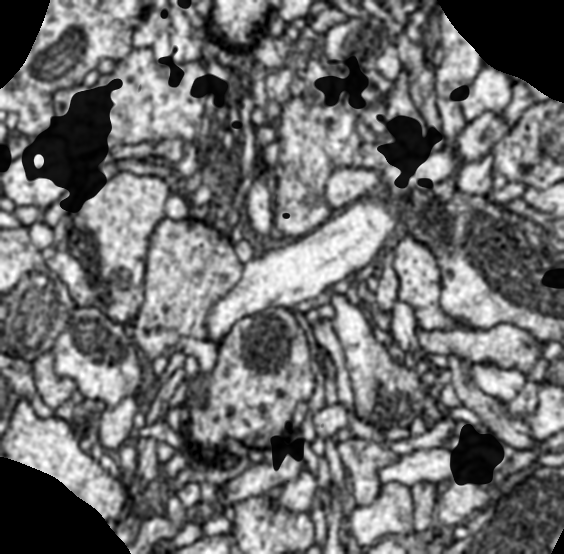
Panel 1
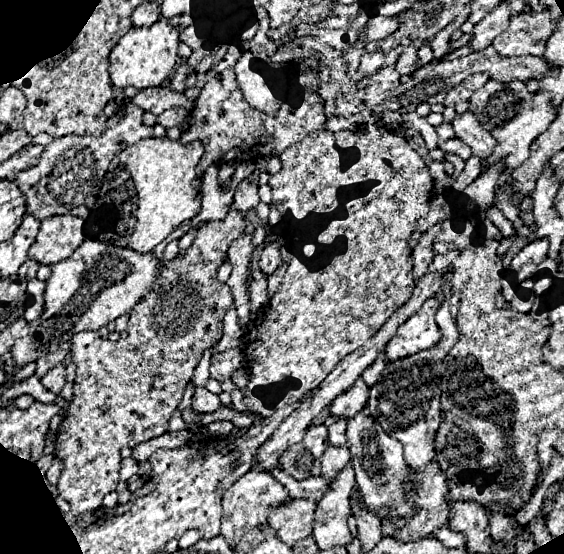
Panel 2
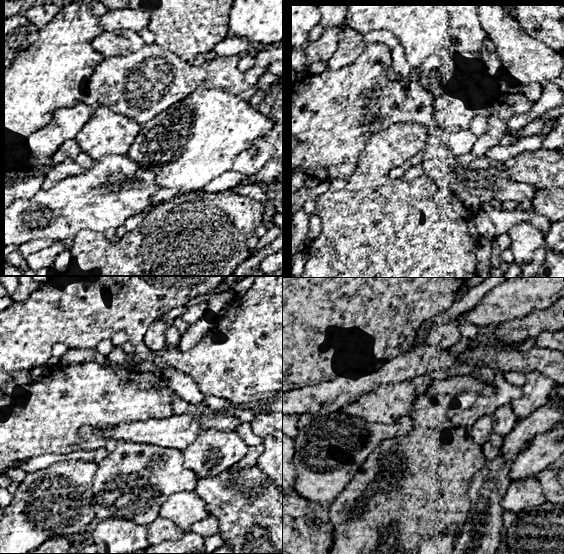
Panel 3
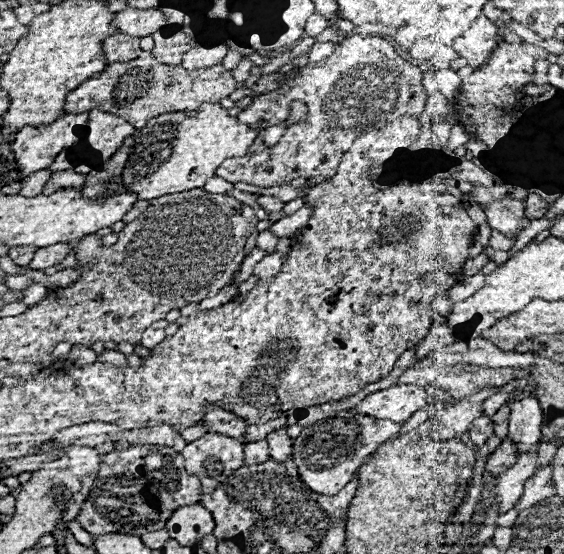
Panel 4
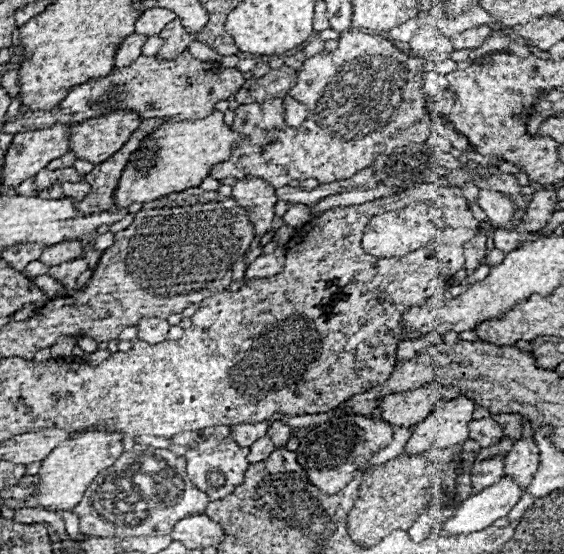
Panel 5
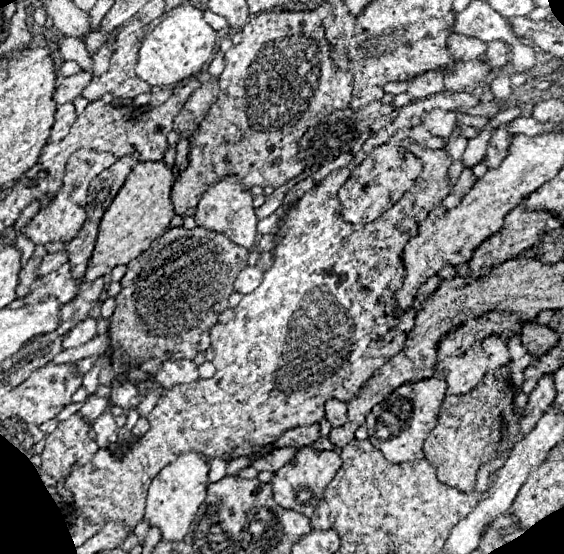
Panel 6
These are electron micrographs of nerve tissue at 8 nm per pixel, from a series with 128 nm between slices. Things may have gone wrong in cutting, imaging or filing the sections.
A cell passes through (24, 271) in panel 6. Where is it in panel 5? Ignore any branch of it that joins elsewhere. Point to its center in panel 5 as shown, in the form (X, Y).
(68, 160)

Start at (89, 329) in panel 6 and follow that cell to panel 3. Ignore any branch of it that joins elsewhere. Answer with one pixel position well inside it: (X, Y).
(42, 260)

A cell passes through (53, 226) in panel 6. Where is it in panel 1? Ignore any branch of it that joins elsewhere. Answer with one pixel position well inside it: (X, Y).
(56, 390)

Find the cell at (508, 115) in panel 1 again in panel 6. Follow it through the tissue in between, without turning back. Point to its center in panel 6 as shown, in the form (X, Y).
(563, 321)

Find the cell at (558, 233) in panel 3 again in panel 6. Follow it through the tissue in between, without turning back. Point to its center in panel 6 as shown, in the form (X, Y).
(553, 111)

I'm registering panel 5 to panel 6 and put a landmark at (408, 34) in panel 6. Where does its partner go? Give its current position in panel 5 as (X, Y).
(493, 103)

